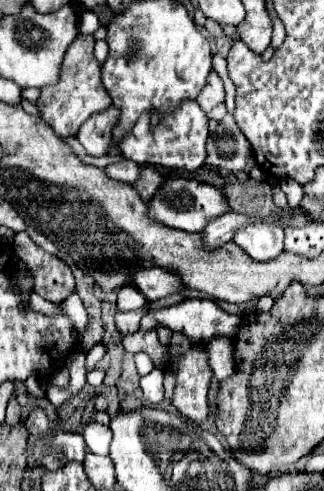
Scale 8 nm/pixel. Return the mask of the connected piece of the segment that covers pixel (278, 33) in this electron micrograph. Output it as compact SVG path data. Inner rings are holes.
M272 18L272 23L273 23L273 33L272 33L271 45L274 48L274 50L276 50L281 46L282 42L284 42L285 30L279 18Z

